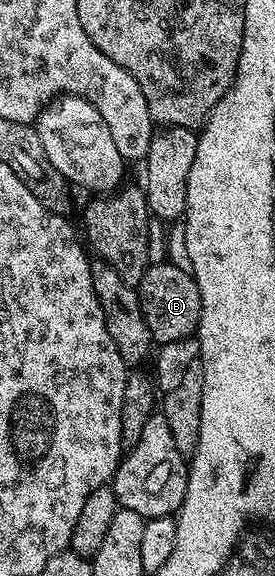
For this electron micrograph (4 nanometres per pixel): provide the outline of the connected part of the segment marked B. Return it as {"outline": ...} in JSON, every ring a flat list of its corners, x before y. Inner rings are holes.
{"outline":[[171,260,148,265,138,287,139,307,149,324,149,332,156,343,185,340,198,331,201,320,201,292,190,269,174,266]]}

